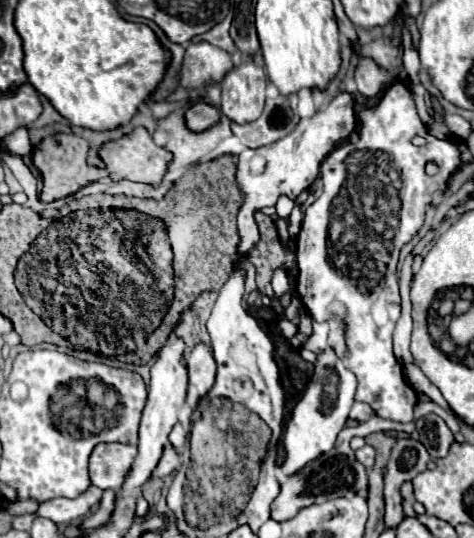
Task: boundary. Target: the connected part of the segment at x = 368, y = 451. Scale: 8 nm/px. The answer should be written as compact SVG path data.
M365 445L365 447L361 447L361 449L355 451L355 459L359 463L363 463L367 469L371 469L373 463L375 463L375 449L369 447L369 445Z

